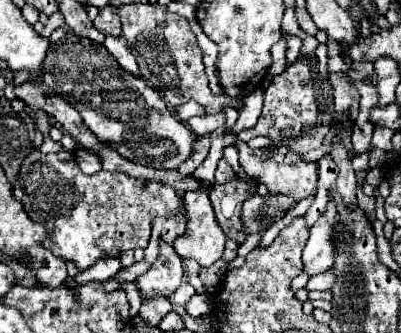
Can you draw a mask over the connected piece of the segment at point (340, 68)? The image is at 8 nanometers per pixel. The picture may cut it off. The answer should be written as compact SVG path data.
M333 38L327 40L327 48L329 48L329 72L331 74L345 74L347 76L351 72L351 66L345 64L345 60L341 58L337 42Z

